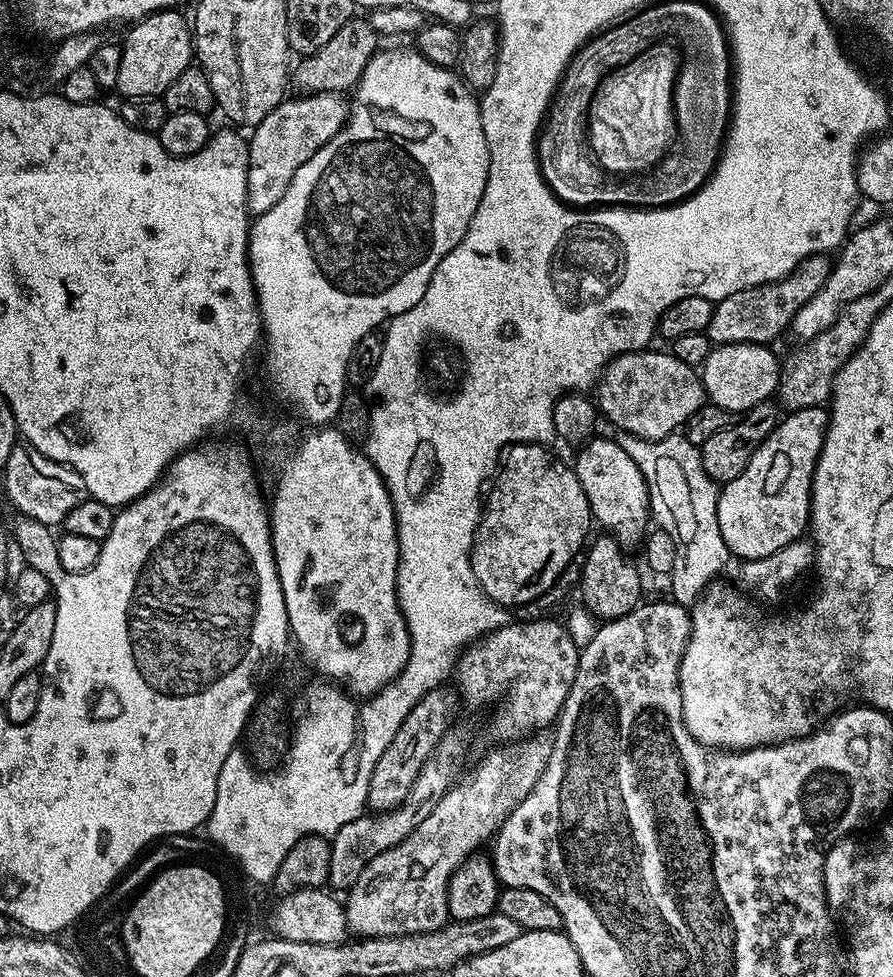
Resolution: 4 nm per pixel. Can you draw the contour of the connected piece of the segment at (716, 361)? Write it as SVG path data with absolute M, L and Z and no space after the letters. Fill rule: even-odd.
M728 343L715 345L707 360L700 367L701 380L704 386L705 397L709 403L722 406L734 414L742 414L766 399L771 399L779 389L780 366L779 357L771 351L772 348L763 344L754 343Z

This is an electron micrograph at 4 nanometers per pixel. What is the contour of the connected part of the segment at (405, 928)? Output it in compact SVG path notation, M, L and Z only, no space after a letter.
M521 738L496 746L500 748L494 749L468 777L465 775L449 788L418 830L368 863L346 892L344 917L348 920L349 933L360 938L412 936L415 932L433 932L449 923L450 878L483 840L488 842L495 837L516 804L542 778L552 742L548 738L532 739L536 738Z

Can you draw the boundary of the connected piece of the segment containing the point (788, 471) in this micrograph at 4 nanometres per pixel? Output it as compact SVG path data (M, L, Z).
M827 407L789 411L766 442L758 446L746 470L719 489L718 530L722 530L722 542L728 544L729 553L737 552L741 561L761 560L790 546L809 531L812 479L827 429Z

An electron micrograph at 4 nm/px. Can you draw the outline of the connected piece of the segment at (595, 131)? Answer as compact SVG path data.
M671 43L653 44L634 57L629 64L613 68L607 78L600 81L588 111L588 142L591 155L605 172L643 174L655 164L659 164L673 147L676 136L676 113L672 107L672 95L676 89L676 75L680 73L681 59L681 53Z

